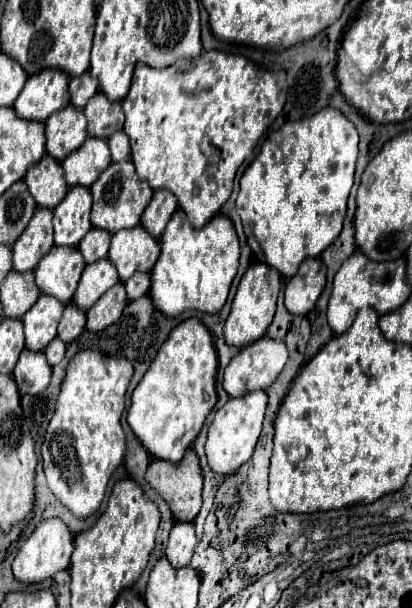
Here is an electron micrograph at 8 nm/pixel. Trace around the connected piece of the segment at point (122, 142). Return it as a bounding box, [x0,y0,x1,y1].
[108,130,130,162]

